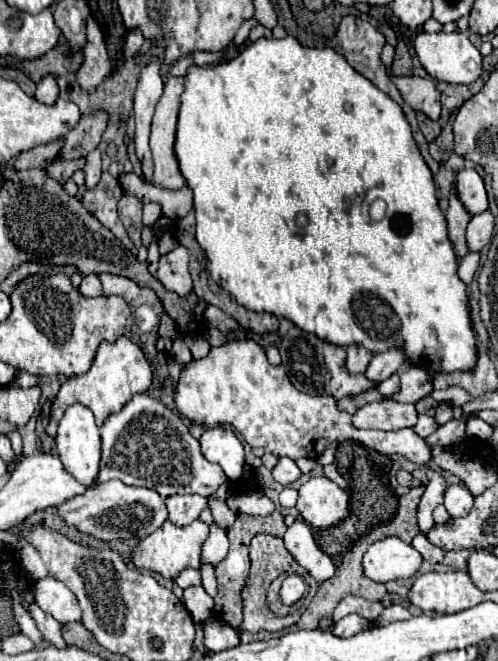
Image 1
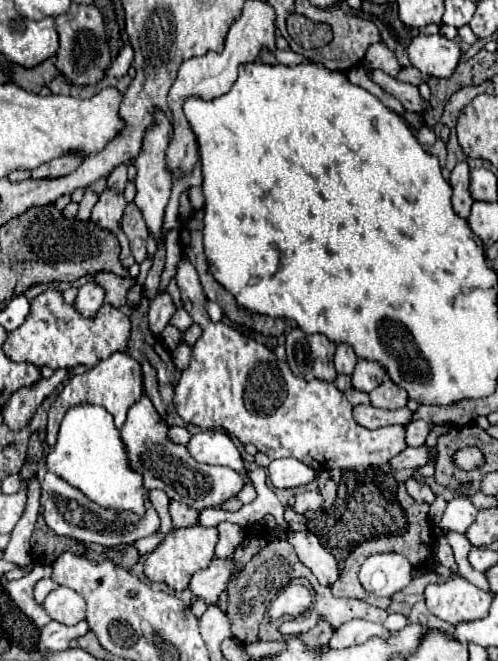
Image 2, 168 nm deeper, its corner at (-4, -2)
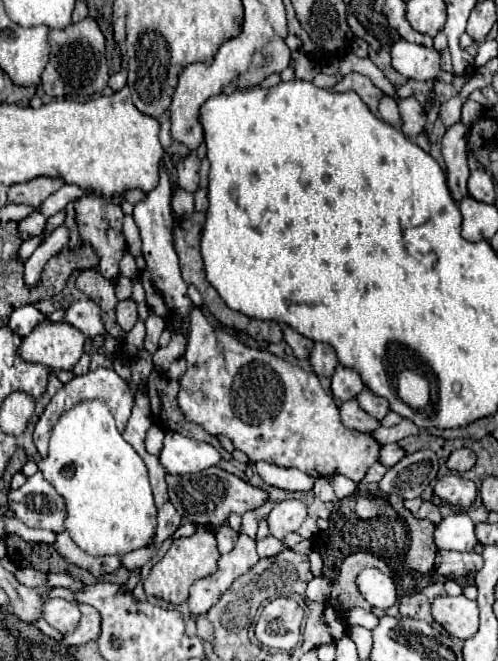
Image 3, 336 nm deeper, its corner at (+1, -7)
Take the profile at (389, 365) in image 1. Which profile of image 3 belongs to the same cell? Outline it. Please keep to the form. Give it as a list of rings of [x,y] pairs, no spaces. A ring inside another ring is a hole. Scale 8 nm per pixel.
[[[339,365],[331,377],[331,391],[337,399],[347,401],[347,399],[355,399],[357,393],[361,393],[363,383],[357,371],[347,369],[343,365]]]

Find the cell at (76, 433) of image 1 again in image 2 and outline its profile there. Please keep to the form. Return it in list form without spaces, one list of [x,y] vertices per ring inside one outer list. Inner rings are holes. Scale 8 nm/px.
[[[80,404],[66,412],[60,424],[58,442],[48,454],[46,466],[50,472],[84,492],[98,506],[144,514],[146,490],[142,488],[142,476],[130,470],[120,434],[112,422],[112,416],[102,406]]]

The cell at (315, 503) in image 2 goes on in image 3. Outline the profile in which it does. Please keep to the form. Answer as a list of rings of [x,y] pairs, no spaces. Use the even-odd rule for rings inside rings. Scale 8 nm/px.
[[[285,499],[273,507],[273,511],[267,515],[269,535],[283,541],[289,533],[297,533],[301,523],[307,517],[305,503],[297,499]]]

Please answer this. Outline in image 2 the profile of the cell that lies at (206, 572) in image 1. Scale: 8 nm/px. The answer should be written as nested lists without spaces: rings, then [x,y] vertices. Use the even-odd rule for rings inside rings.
[[[220,522],[218,532],[220,532],[220,538],[216,544],[216,558],[224,560],[244,540],[244,528],[240,528],[238,524],[232,524],[232,522]]]

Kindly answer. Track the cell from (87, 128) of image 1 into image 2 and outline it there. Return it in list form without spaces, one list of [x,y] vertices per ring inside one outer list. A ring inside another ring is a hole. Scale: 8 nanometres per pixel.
[[[68,152],[64,156],[58,156],[42,166],[38,166],[36,170],[32,170],[32,178],[56,178],[56,176],[66,176],[70,172],[74,172],[80,164],[82,164],[84,156],[76,154],[76,152]]]

